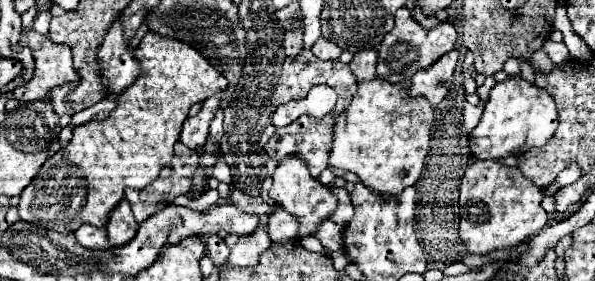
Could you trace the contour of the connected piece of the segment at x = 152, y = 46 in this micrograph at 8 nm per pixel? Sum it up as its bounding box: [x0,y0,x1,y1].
[17,33,227,233]

